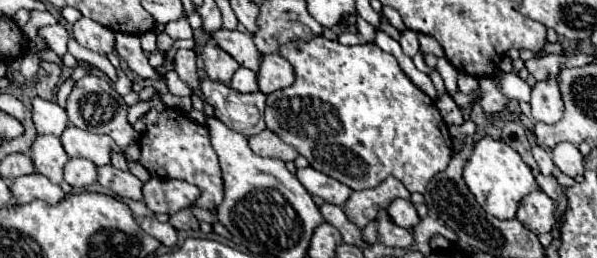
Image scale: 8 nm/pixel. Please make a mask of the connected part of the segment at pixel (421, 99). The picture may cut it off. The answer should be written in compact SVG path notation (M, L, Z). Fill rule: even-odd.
M324 35L284 43L280 45L280 55L294 67L296 79L290 87L268 95L266 127L304 155L310 167L338 179L350 189L376 187L392 175L400 179L410 193L424 193L428 181L446 169L450 157L454 155L448 125L444 123L434 101L400 69L394 55L382 51L374 43L348 47L340 41L326 39Z

